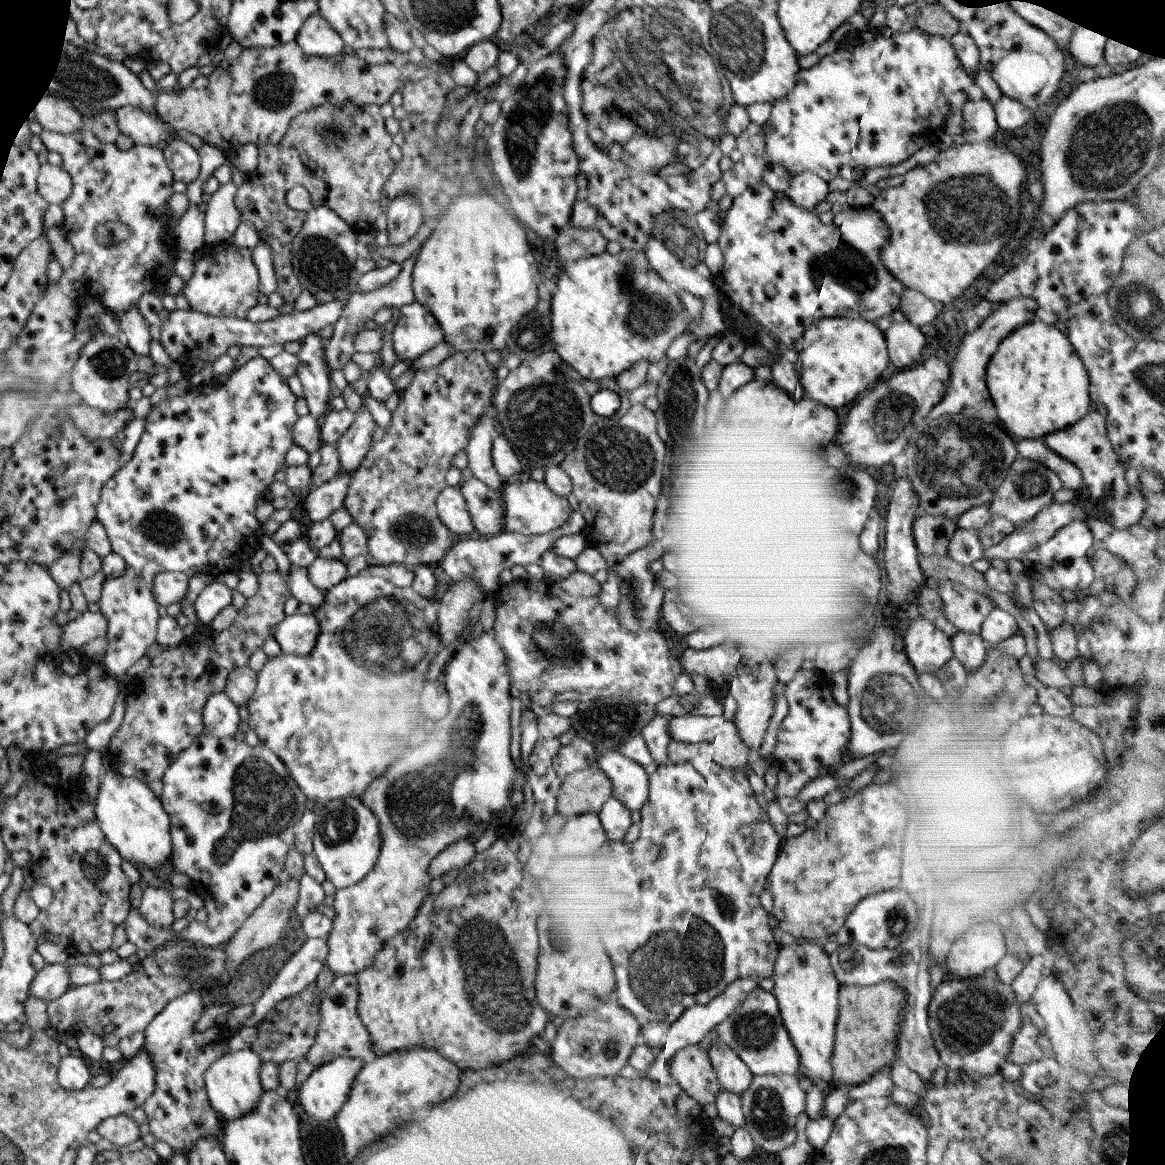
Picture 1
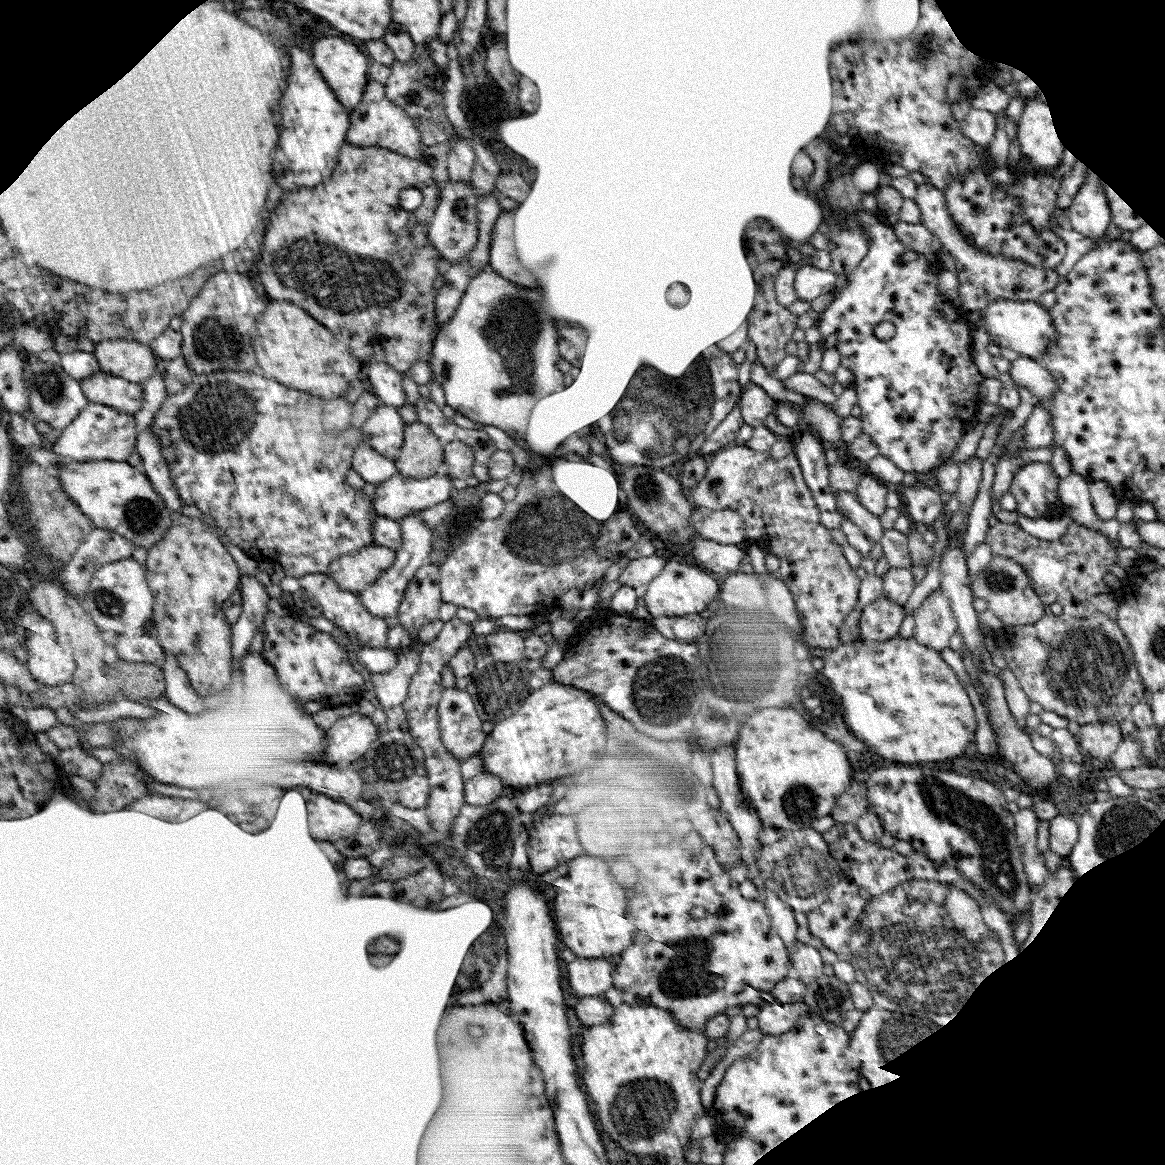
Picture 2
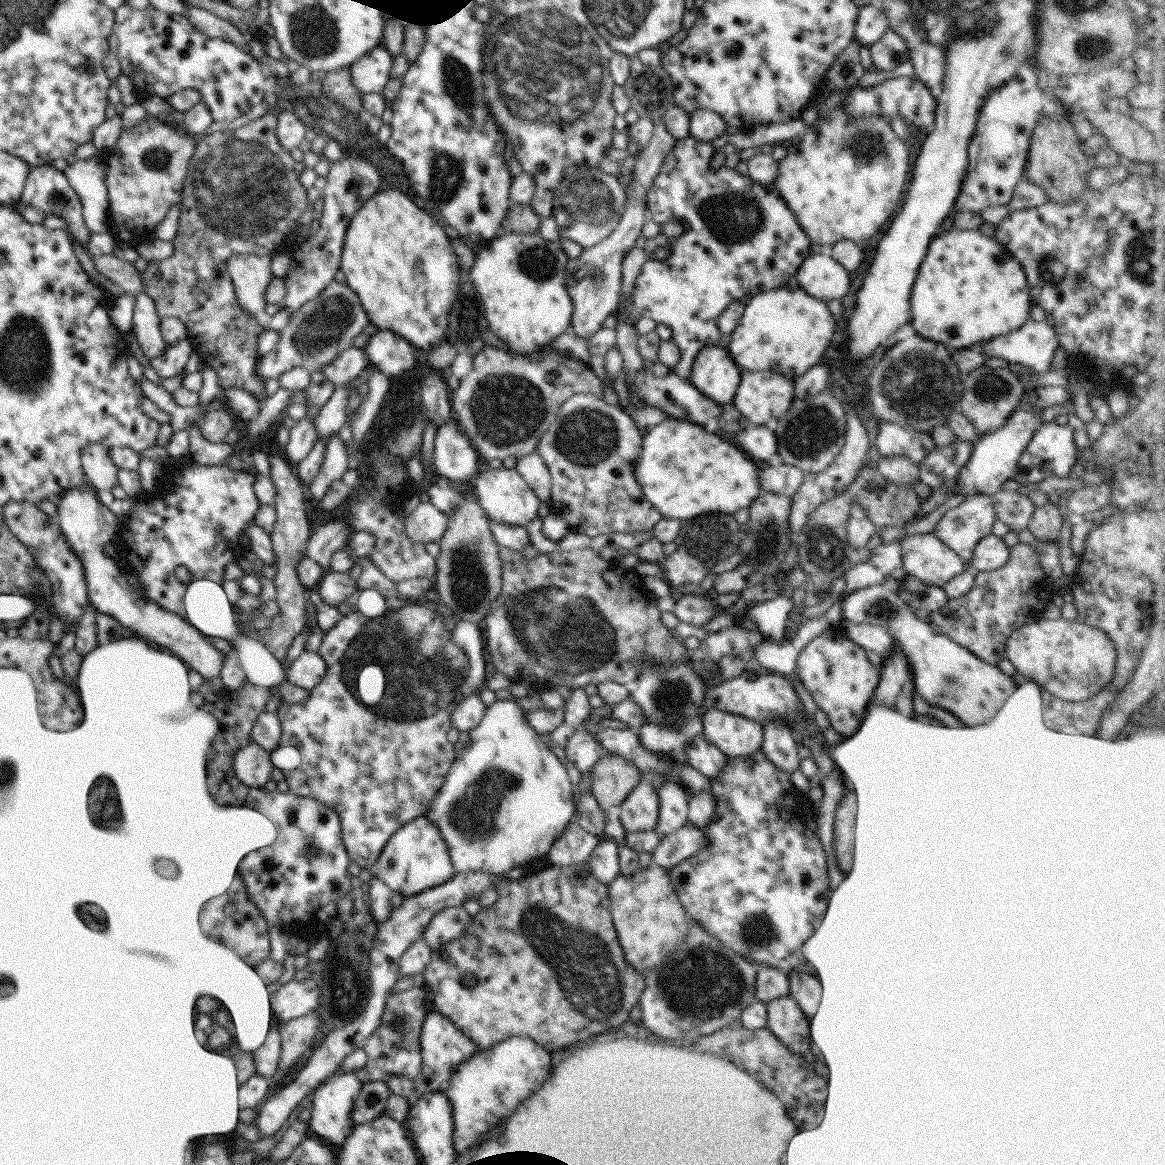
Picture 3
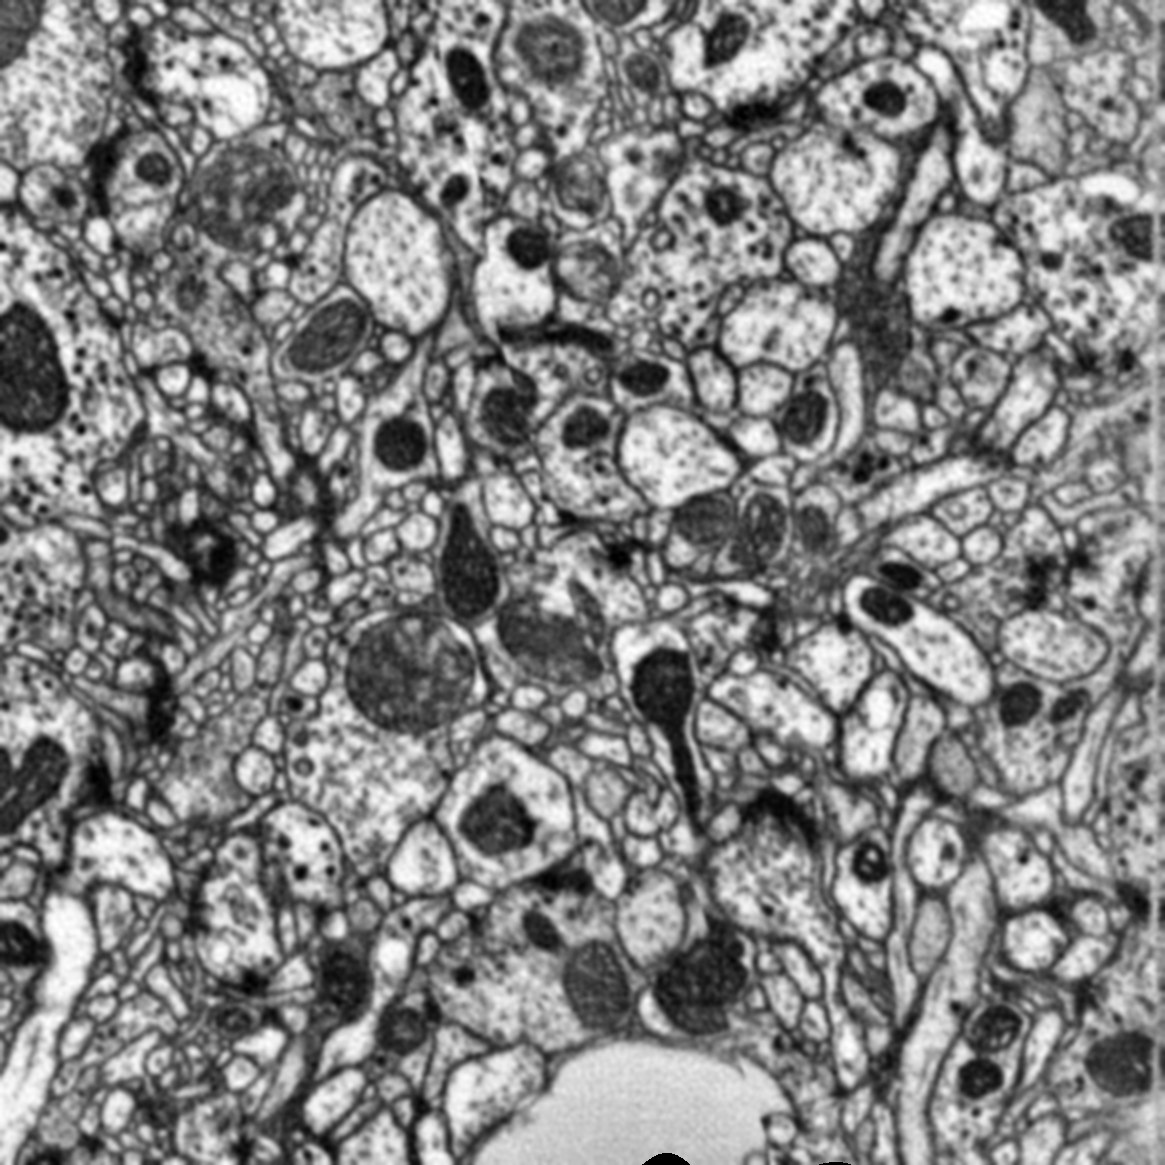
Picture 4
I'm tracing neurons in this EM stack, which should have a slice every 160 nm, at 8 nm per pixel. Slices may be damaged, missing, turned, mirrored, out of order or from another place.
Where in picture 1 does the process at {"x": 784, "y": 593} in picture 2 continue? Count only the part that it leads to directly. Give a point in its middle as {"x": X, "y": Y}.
{"x": 478, "y": 449}

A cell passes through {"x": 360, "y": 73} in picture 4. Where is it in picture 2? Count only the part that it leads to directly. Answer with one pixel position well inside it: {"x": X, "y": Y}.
{"x": 1061, "y": 831}

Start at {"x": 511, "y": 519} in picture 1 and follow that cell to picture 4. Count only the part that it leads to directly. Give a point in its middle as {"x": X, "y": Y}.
{"x": 509, "y": 506}

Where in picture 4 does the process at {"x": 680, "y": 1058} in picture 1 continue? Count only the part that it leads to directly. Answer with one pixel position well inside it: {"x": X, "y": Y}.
{"x": 784, "y": 999}

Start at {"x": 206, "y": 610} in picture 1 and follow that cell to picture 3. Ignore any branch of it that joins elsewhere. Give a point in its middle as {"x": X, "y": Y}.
{"x": 87, "y": 524}

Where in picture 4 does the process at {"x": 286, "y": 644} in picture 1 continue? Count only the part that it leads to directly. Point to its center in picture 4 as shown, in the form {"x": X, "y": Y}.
{"x": 311, "y": 679}

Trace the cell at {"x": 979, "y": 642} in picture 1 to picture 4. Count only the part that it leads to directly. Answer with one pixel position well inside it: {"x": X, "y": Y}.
{"x": 978, "y": 507}

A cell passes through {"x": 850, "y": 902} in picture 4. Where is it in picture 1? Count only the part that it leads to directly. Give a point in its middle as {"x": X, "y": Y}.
{"x": 806, "y": 991}

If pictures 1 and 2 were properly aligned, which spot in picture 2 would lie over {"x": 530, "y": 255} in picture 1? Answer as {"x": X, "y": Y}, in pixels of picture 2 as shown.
{"x": 870, "y": 748}

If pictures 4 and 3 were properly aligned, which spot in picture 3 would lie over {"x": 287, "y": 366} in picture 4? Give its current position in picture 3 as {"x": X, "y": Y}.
{"x": 284, "y": 355}

